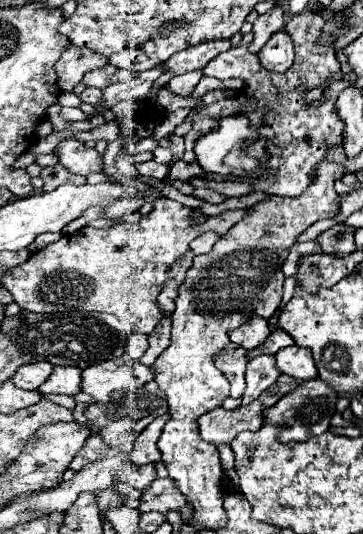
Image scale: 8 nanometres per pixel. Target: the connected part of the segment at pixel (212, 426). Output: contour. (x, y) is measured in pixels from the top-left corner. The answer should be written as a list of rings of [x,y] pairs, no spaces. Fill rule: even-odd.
[[[251,401],[245,407],[237,407],[227,411],[225,407],[215,407],[199,417],[199,435],[209,443],[231,443],[235,433],[239,431],[257,431],[263,423],[263,409],[261,401]]]

